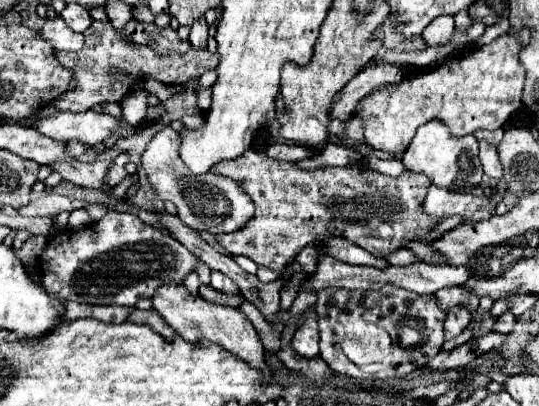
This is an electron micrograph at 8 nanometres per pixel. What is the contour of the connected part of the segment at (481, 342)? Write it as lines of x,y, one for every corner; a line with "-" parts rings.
490,332
490,334
484,334
484,336
472,338
474,350
476,350
478,354
490,352
490,350
502,346
502,342
506,342
506,340
508,340
508,334
502,334
502,332

